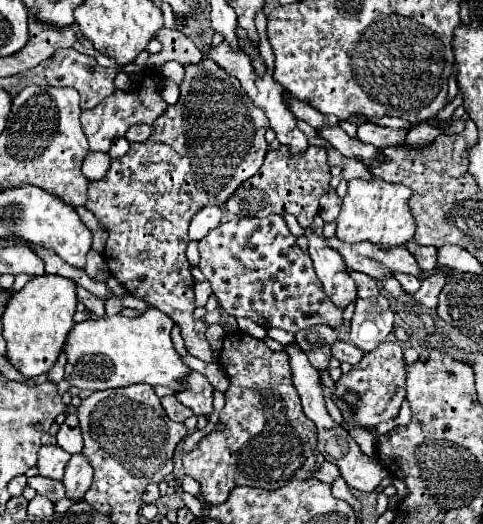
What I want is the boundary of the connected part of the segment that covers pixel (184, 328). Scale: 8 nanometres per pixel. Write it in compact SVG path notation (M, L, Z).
M201 60L199 64L185 66L185 76L179 84L179 100L175 106L169 106L163 116L171 122L153 124L153 132L145 142L131 144L125 156L111 160L103 180L89 182L85 208L91 210L109 232L103 254L109 272L129 290L129 294L159 308L181 326L181 336L191 356L203 362L213 362L213 350L205 340L207 322L193 318L193 276L191 264L185 258L185 250L189 246L187 224L199 208L211 204L223 206L239 184L257 174L269 150L269 144L265 142L269 120L265 112L253 104L247 92L243 92L239 80L227 76L227 72L223 72L223 68L219 68L213 60Z

